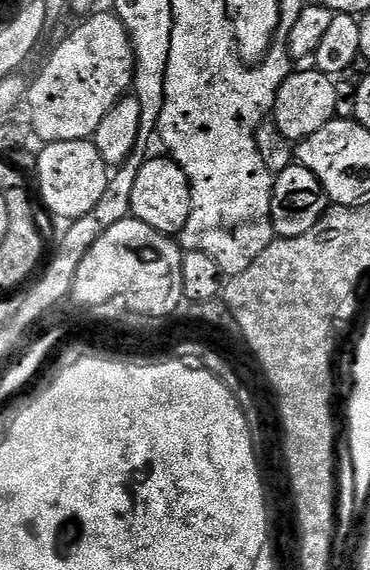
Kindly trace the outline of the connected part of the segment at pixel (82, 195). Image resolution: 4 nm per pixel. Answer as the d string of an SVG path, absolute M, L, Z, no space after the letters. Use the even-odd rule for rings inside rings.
M87 139L58 141L45 145L35 156L36 179L40 182L40 199L52 215L73 221L89 213L101 200L110 176L110 168L102 161L95 142Z

